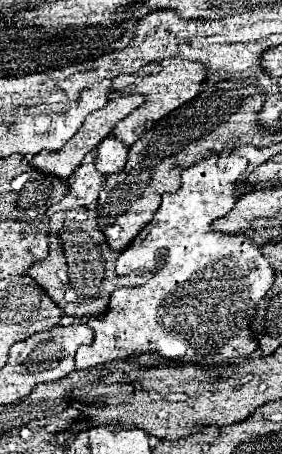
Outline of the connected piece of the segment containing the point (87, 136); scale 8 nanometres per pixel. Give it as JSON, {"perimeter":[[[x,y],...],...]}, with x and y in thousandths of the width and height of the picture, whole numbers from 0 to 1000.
{"perimeter":[[[426,209],[426,214],[397,218],[369,240],[319,249],[319,253],[305,258],[305,271],[291,271],[284,289],[277,289],[216,330],[156,330],[142,341],[121,341],[113,355],[106,355],[113,368],[128,368],[128,372],[142,372],[142,377],[163,377],[163,381],[170,381],[170,377],[199,377],[199,385],[206,385],[213,394],[241,394],[241,390],[262,381],[262,372],[284,368],[291,350],[298,350],[326,328],[340,328],[348,315],[355,315],[369,302],[383,302],[383,297],[397,293],[404,275],[411,275],[418,267],[433,267],[447,253],[461,253],[489,231],[496,231],[496,209]]]}

